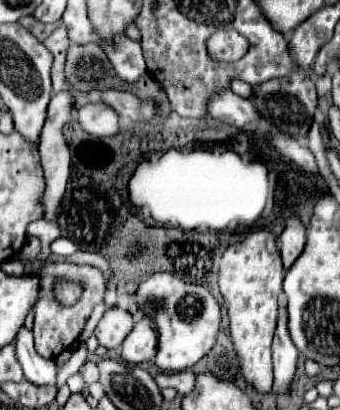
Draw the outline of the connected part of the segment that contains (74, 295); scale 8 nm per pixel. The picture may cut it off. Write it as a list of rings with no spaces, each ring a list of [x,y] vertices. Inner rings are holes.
[[[59,279],[55,283],[55,289],[53,291],[55,291],[55,299],[61,305],[75,305],[75,301],[79,301],[79,297],[83,295],[83,283]]]

